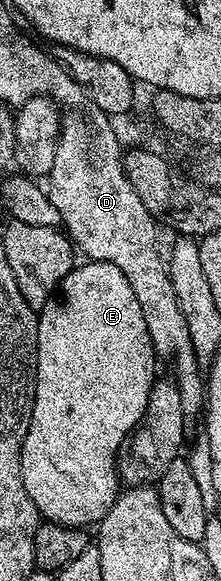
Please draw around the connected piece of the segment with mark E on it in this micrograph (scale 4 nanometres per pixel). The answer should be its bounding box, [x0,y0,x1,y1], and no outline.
[20,260,156,527]

